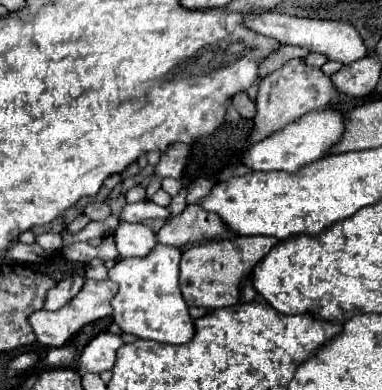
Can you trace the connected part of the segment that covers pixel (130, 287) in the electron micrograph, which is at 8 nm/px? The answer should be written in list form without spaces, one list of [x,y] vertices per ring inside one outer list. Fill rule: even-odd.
[[[158,244],[146,258],[128,258],[108,270],[108,278],[120,286],[112,300],[114,322],[122,332],[162,344],[186,344],[194,336],[194,320],[180,296],[178,284],[180,250]]]

